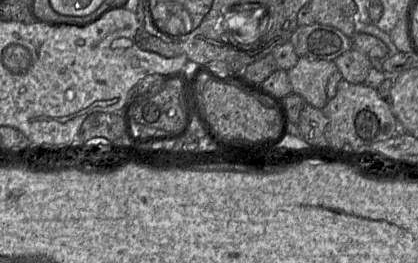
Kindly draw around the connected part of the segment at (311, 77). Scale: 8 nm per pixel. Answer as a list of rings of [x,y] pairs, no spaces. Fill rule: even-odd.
[[[299,57],[287,74],[292,92],[300,95],[306,104],[322,109],[328,101],[328,80],[337,70],[335,61]]]

